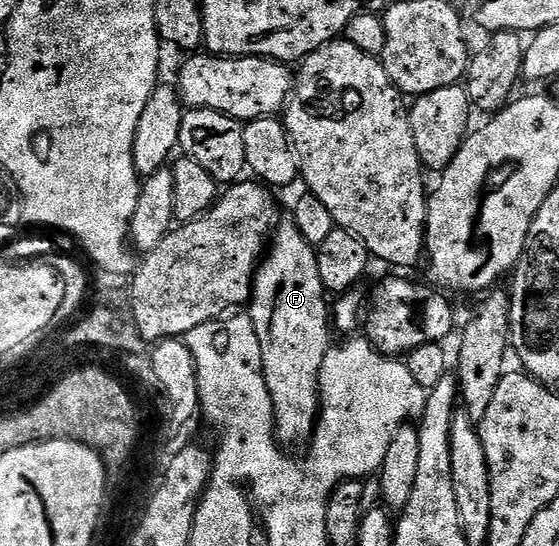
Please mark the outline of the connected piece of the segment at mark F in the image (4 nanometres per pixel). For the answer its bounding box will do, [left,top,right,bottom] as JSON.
[248,221,332,445]

